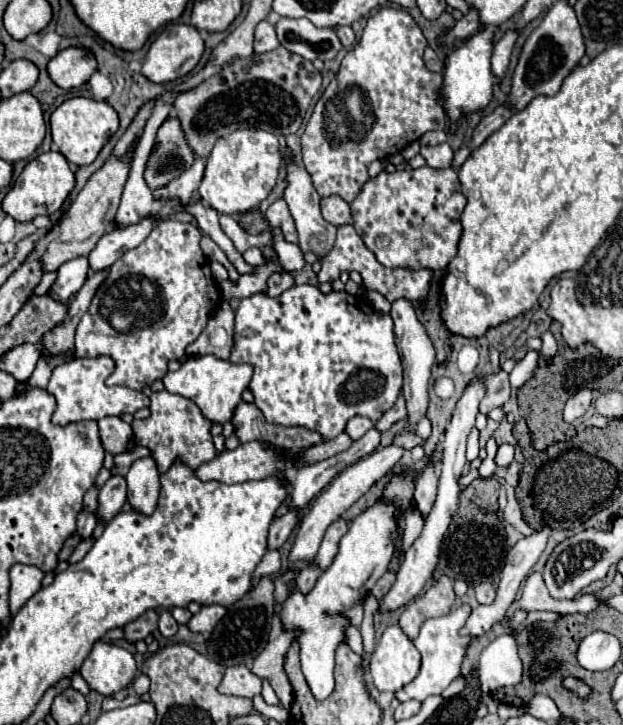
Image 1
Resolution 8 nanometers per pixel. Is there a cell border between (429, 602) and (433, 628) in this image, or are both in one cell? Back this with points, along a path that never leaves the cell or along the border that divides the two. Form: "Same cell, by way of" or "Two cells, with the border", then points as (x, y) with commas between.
Two cells, with the border (413, 640), (416, 639), (416, 637), (419, 635), (420, 627), (428, 619), (443, 617), (444, 615), (450, 613), (450, 611), (453, 610), (455, 606)

